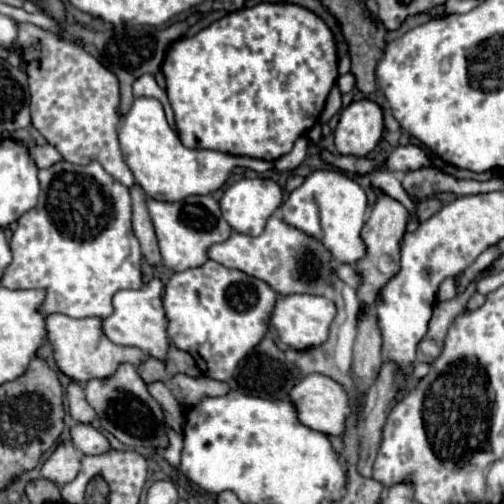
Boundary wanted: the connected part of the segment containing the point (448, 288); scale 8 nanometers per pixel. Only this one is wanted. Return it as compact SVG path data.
M453 277L445 279L445 283L441 285L441 291L437 293L437 299L439 299L439 301L451 299L451 297L455 297L455 279L453 279Z

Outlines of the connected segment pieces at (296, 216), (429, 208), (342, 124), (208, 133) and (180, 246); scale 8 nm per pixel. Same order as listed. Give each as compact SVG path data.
M323 169L313 171L305 177L303 185L297 187L287 201L281 205L283 221L299 231L323 241L327 251L335 261L341 263L355 263L365 255L365 245L361 241L361 227L365 223L367 211L367 195L361 185L343 173Z
M423 199L423 201L417 201L415 203L415 217L417 221L425 221L429 219L431 215L435 215L439 211L439 201L437 199Z
M359 99L341 111L335 127L335 149L341 155L363 157L375 149L383 131L383 111L375 101Z
M259 3L255 7L229 13L227 17L209 25L207 29L201 29L191 39L175 41L171 45L171 49L167 51L167 57L163 63L163 73L167 79L167 97L169 97L171 109L175 113L175 125L179 131L179 139L185 147L213 149L213 151L221 151L221 153L229 153L229 155L245 155L245 157L275 161L275 159L283 157L285 153L289 153L295 139L305 135L319 121L327 95L329 95L333 83L337 81L337 47L335 47L335 39L333 39L333 33L329 31L329 27L309 9L299 7L299 5L289 5L289 3Z
M191 195L175 203L147 199L147 209L157 233L163 263L173 271L185 271L203 265L207 261L207 249L225 241L233 233L221 215L219 203L211 195Z

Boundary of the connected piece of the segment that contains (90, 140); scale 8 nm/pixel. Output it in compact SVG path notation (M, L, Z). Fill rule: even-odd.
M31 23L19 25L15 49L21 51L23 67L29 75L33 127L37 127L37 131L61 153L65 161L77 165L97 161L109 175L131 189L135 185L135 179L121 157L117 141L117 127L121 123L121 117L117 115L117 77L83 47L67 43L53 31L49 33Z

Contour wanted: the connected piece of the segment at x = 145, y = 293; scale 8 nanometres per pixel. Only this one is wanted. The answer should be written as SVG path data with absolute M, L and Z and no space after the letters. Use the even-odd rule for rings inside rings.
M153 279L135 291L129 289L115 293L113 313L107 319L103 319L103 333L107 335L107 339L117 345L139 347L147 355L165 359L165 353L169 349L169 337L167 337L167 319L161 305L161 295L163 295L163 283L159 279Z

